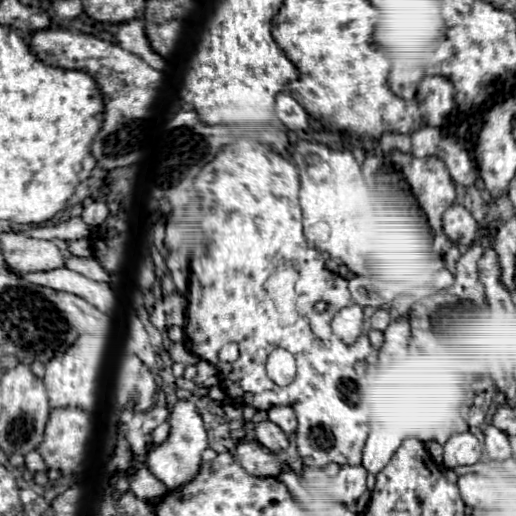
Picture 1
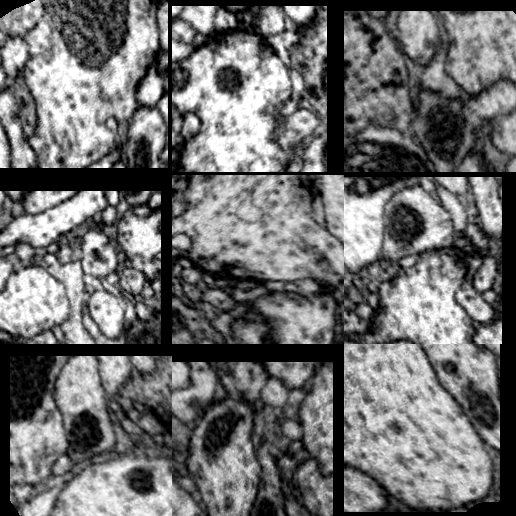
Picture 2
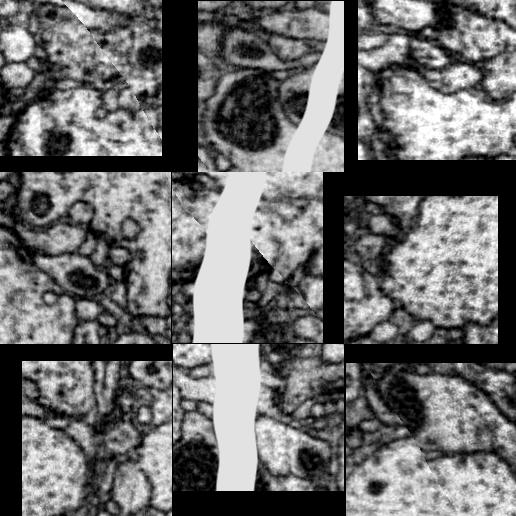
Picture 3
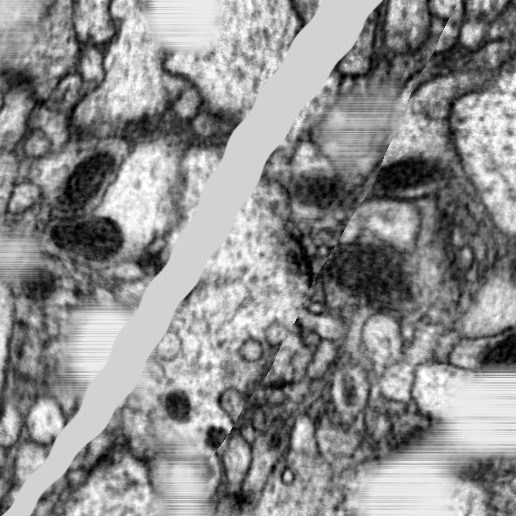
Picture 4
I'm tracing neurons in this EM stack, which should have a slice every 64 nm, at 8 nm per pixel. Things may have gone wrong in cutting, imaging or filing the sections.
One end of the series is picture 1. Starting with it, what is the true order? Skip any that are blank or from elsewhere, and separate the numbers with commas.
1, 4, 3, 2

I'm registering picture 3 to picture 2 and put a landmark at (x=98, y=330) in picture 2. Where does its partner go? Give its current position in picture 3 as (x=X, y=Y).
(x=206, y=367)

